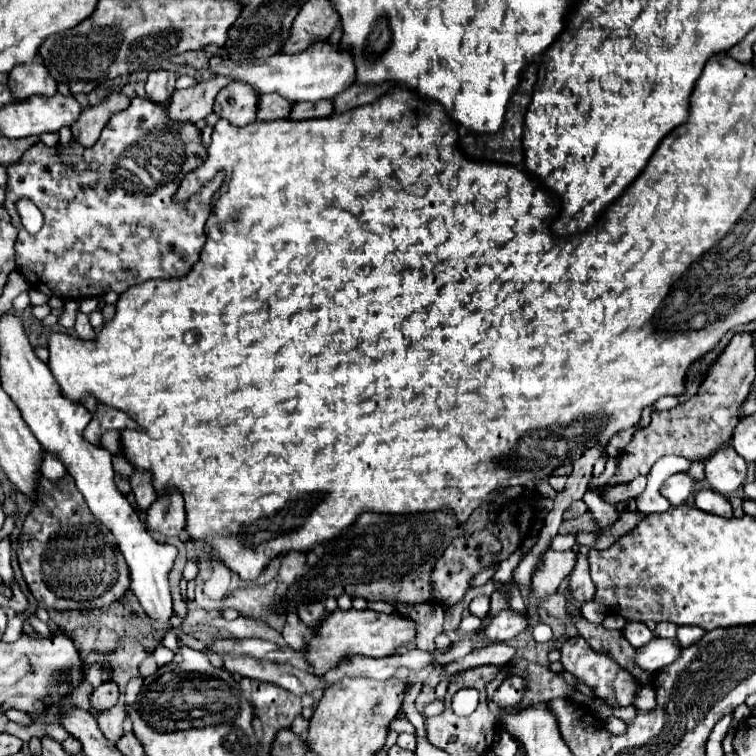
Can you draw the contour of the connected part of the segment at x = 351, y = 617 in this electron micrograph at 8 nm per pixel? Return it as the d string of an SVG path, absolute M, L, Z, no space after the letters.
M333 611L321 627L315 631L315 637L307 645L307 661L313 667L313 673L323 677L327 671L335 669L341 657L347 655L367 655L367 657L385 657L395 653L399 647L409 645L417 637L417 623L403 615L387 615L377 611Z

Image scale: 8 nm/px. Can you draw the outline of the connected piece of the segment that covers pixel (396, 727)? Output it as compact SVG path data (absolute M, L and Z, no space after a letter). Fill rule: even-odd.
M406 718L395 719L389 726L389 732L396 731L398 734L401 733L411 733L415 734L415 728Z

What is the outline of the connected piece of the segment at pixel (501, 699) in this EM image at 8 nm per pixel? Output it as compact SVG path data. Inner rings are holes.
M509 675L495 691L493 695L493 701L499 705L499 707L517 707L519 701L523 699L523 679L521 677L515 677L515 675Z

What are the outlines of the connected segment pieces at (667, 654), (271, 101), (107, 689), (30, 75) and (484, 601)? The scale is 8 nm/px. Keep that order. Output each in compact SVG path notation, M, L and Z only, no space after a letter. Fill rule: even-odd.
M655 637L645 647L637 649L635 661L645 671L659 671L659 669L671 665L673 661L677 661L679 653L681 653L681 643L677 639Z
M277 93L263 95L257 105L257 117L255 121L277 121L277 119L287 119L287 113L293 103L283 101Z
M105 681L97 689L93 689L93 693L91 693L91 707L95 711L105 711L105 709L109 709L109 707L113 707L117 703L117 697L119 697L117 685L113 681Z
M39 55L35 57L33 63L17 65L9 73L7 87L11 89L15 101L25 101L33 95L51 97L57 93L57 83L51 79L49 71L43 67L43 61Z
M481 595L481 597L475 597L469 605L469 611L471 615L477 615L477 617L485 617L485 613L489 611L489 597L487 595Z

